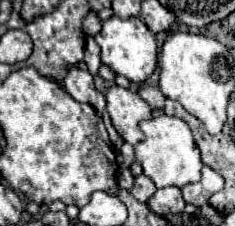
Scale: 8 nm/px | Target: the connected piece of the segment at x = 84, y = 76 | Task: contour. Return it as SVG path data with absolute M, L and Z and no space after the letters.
M69 70L65 80L63 80L63 86L65 90L77 100L77 102L87 102L91 104L93 108L101 115L105 124L106 130L109 134L111 143L115 149L119 149L123 145L123 138L117 133L111 123L109 114L106 111L105 98L103 94L99 94L93 86L93 76L87 72L87 70Z

